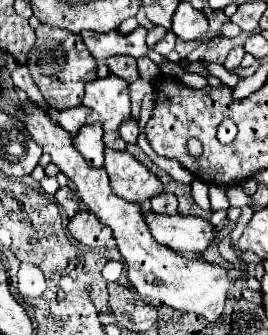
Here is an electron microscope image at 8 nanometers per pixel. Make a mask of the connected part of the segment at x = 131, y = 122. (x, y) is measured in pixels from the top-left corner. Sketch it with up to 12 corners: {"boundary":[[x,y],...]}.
{"boundary":[[128,117],[120,135],[128,145],[136,143],[138,119]]}

